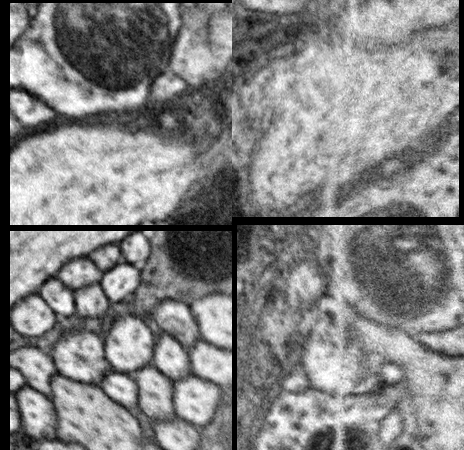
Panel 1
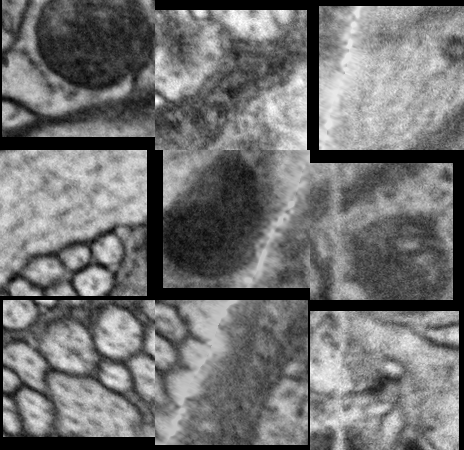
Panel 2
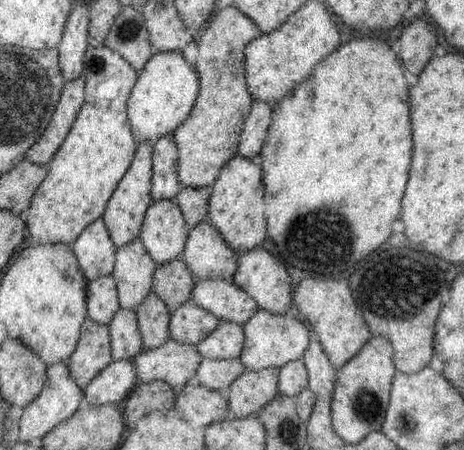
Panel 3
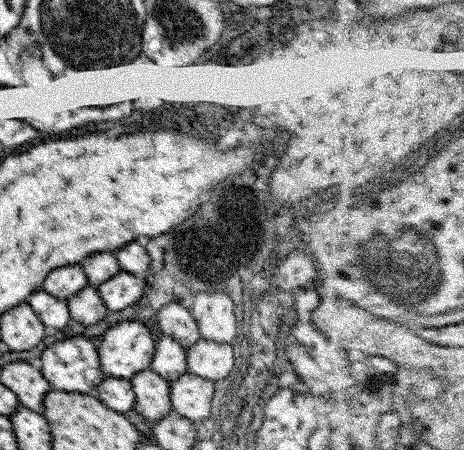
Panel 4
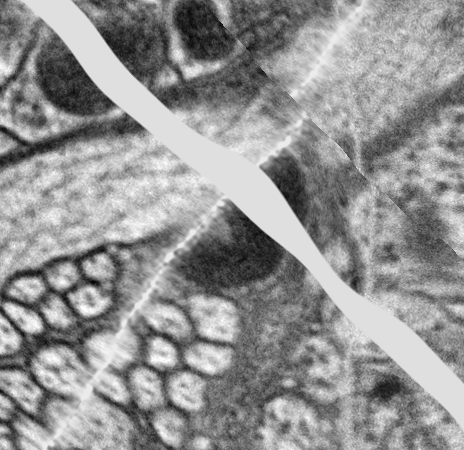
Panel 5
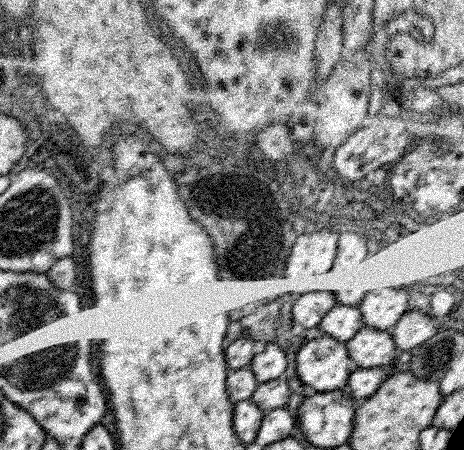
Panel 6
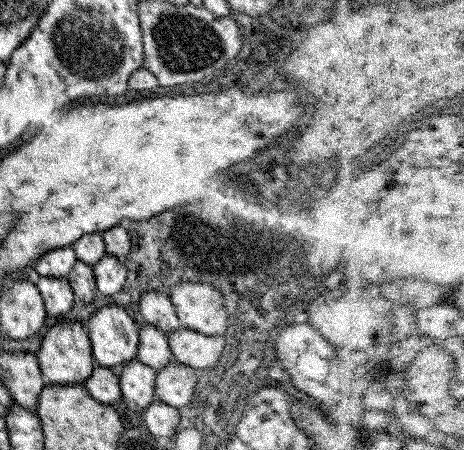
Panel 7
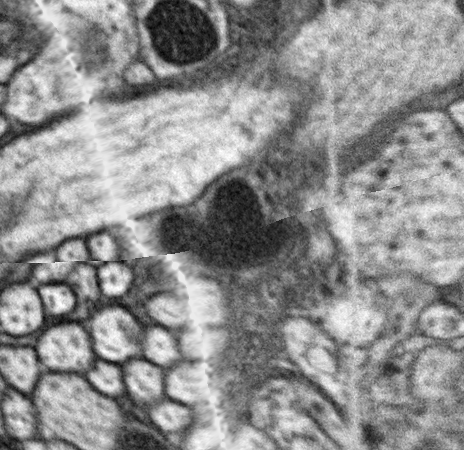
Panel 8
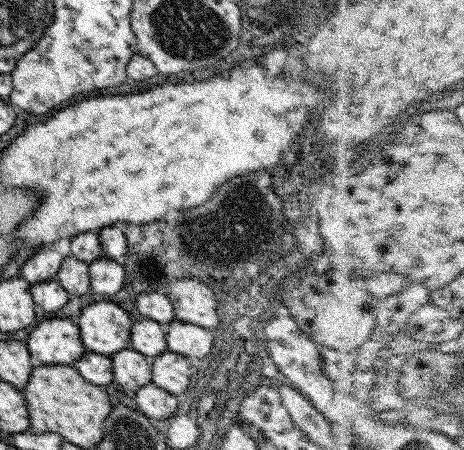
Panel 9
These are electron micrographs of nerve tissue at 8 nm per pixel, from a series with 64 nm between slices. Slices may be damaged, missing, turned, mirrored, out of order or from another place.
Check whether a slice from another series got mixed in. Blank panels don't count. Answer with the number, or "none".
3

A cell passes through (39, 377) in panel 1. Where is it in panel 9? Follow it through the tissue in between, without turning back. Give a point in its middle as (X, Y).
(11, 361)

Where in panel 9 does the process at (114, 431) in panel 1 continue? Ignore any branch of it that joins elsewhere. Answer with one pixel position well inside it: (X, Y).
(60, 401)

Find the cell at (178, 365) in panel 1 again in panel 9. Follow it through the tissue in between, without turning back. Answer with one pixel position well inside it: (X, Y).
(147, 336)

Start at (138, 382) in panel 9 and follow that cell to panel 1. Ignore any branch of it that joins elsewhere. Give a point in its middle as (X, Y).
(157, 392)

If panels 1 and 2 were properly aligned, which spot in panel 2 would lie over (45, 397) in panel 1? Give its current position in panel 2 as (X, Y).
(45, 396)

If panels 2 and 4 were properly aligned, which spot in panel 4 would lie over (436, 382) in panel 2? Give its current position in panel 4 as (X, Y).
(433, 382)

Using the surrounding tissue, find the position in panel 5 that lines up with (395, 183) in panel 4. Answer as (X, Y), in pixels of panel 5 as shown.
(399, 147)

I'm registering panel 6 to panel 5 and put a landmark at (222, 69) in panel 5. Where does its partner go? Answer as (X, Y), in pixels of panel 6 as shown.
(71, 209)

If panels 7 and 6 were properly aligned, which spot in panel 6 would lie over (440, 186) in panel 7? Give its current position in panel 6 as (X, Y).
(227, 3)

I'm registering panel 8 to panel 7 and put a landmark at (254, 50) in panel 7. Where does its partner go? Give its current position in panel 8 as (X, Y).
(243, 46)

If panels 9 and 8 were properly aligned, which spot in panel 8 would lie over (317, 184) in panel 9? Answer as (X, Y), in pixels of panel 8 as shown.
(307, 184)

